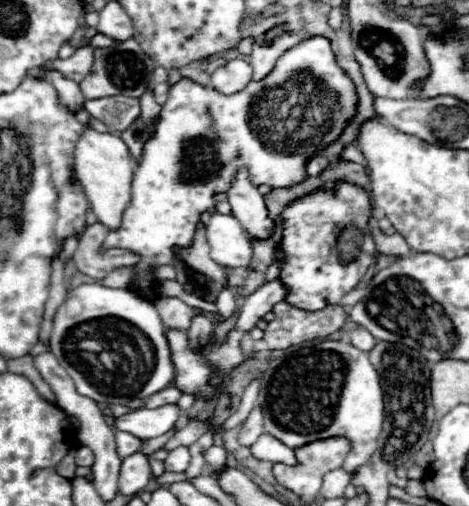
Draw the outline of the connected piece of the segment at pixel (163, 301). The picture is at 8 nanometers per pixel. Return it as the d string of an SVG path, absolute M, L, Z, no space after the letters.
M161 297L155 301L155 307L161 315L161 321L165 323L165 327L169 329L179 329L179 331L187 331L191 327L191 319L195 317L195 309L191 309L189 305L185 305L181 299L173 299L173 297Z

